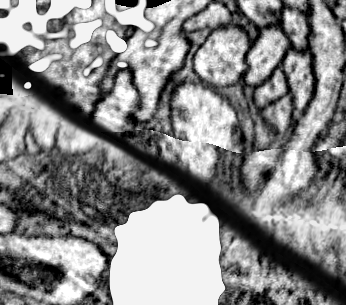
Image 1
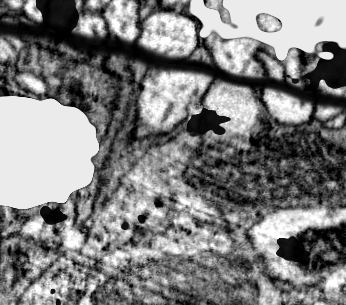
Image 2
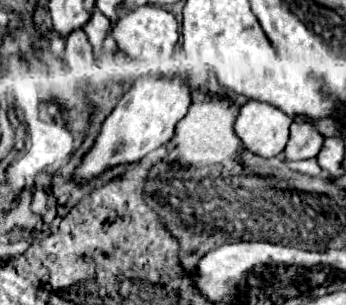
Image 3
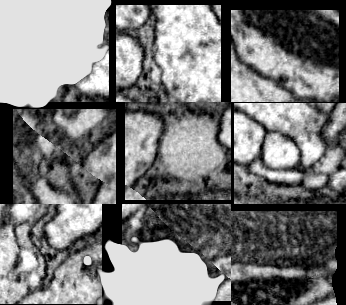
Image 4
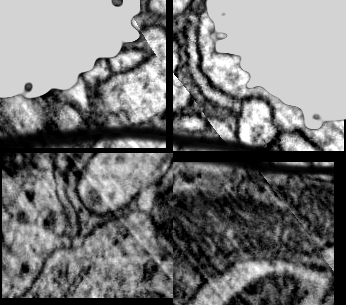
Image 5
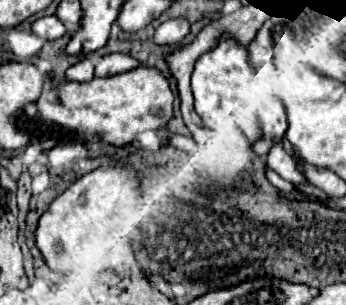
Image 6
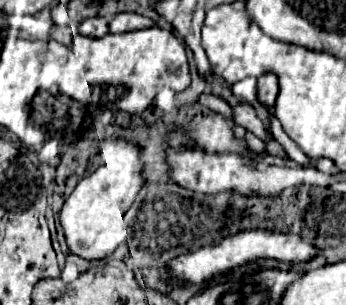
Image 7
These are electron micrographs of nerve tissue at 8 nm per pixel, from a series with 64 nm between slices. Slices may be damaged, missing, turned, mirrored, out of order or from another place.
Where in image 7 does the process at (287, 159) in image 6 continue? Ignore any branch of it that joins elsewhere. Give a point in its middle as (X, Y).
(246, 89)

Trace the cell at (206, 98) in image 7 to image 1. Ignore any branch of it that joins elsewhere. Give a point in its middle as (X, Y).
(268, 47)

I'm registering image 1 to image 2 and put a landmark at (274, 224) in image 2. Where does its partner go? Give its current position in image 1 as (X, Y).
(92, 253)

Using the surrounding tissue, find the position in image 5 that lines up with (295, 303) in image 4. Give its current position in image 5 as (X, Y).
(327, 300)

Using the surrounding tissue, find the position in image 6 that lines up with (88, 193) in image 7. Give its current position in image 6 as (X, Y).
(58, 212)

